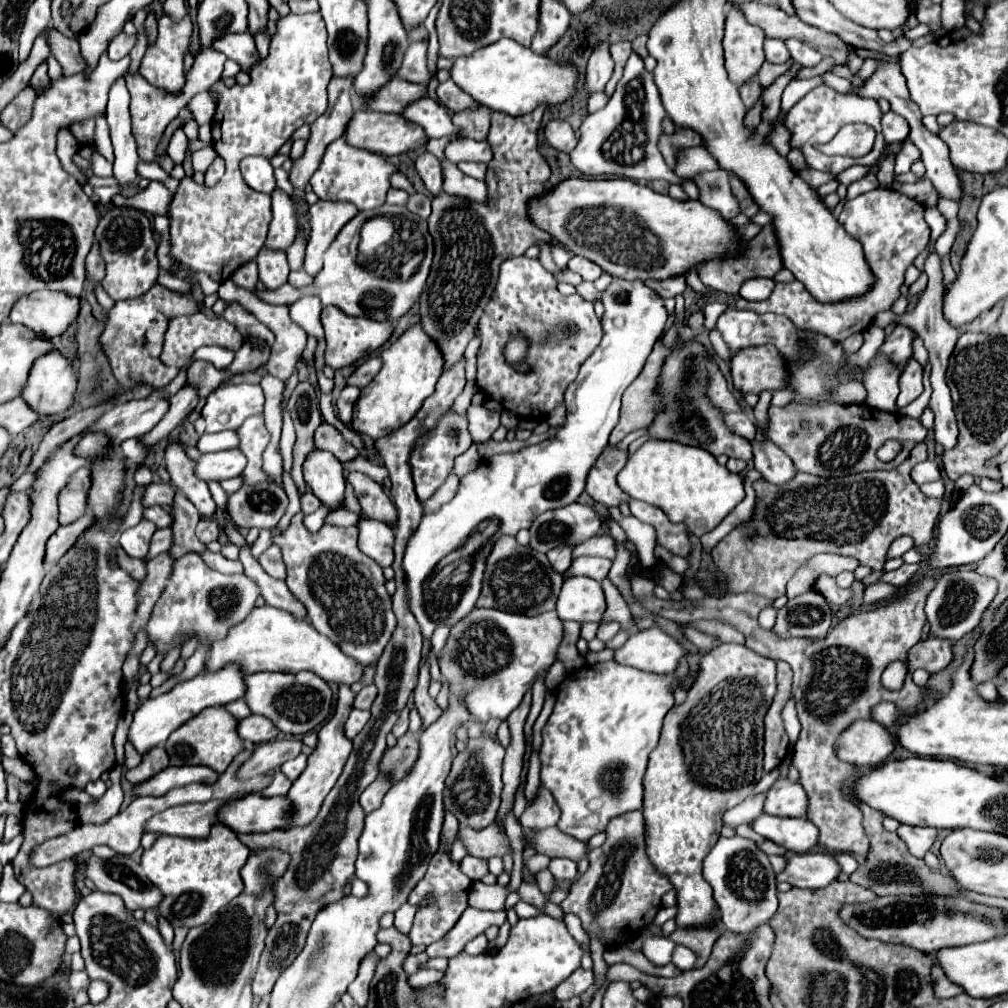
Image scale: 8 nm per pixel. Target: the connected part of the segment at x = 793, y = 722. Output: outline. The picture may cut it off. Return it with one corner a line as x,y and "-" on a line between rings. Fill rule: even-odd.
793,698
787,702
787,706
783,710
783,722
785,722
785,730
787,730
787,736
789,736
791,744
795,744
801,726
799,726
799,720
797,720
797,714
795,714
795,702
793,702

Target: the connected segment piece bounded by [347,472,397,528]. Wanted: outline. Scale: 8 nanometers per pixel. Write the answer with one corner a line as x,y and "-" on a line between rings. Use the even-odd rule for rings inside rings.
349,472
347,474
349,484
353,486
353,492
359,500
361,506
361,518
371,518
371,520
381,520
389,526
397,526
397,508
395,504
389,500
389,496
383,492
381,484
377,484
375,480
371,480
367,474
363,472

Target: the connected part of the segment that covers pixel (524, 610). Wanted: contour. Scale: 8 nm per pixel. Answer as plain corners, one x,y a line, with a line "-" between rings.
501,536
487,560
487,570
483,578
483,592
477,600
479,608
495,608
501,612
537,616
555,608
563,576
553,570
547,556
533,552
529,546
519,546
513,536

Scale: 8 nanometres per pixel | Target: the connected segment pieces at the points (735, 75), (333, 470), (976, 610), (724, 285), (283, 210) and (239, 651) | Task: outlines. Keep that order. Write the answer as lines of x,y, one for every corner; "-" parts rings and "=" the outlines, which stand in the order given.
729,6
725,18
725,68
729,72
729,80
737,86
753,78
761,64
765,62
763,52
765,34
759,26
749,24
739,10
739,6
=
313,450
303,464
305,482
311,492
331,510
341,510
345,500
343,466
331,452
=
967,570
945,572
937,580
931,594
927,596
927,604
925,604
925,614
931,626
931,632
951,642
963,638
967,632
971,632
979,624
981,614
985,612
989,602
995,598
995,592
997,592
997,582
977,572
967,572
=
765,226
759,236
749,240
745,244
745,252
743,254
739,254
737,258
731,258
731,260
711,260
707,264
701,264
697,268
697,274
699,274
701,282
705,286
709,286
713,290
719,290
719,292
725,292
725,294
737,294
745,280
749,280
749,278
773,278
783,268
777,236
773,236
773,228
771,226
=
277,188
271,194
271,198
273,198
273,222
269,226
265,246
275,250
285,250
293,244
297,234
295,206
293,206
293,200
281,188
=
261,606
255,608
241,624
233,626
227,638
219,640
211,646
207,666
209,670
219,670
227,662
239,662
245,672
255,674
261,670
269,672
289,672
297,674
301,670
309,670
331,684
355,684
363,678
363,666
357,664
353,658
345,656
337,644
333,644
327,636
321,636
307,618
299,620
293,614
273,608

